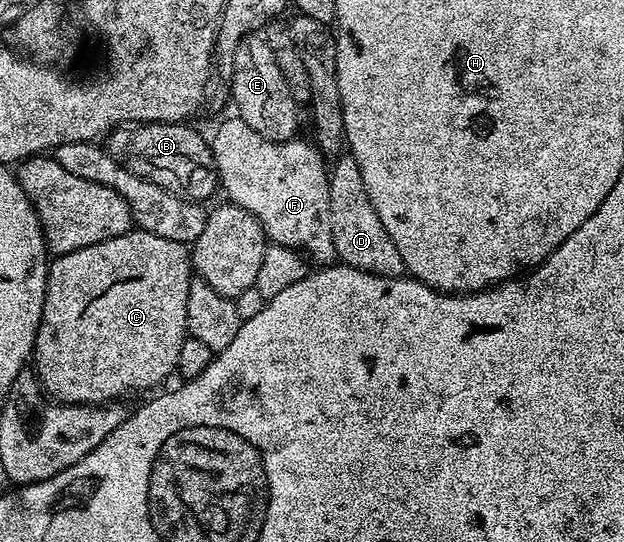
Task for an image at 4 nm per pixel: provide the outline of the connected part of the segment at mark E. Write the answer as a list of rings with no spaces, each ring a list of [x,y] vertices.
[[[259,33],[248,34],[240,40],[232,57],[232,102],[236,105],[235,113],[258,136],[266,136],[266,140],[289,142],[297,137],[300,126],[298,104],[282,77],[278,68],[278,60],[274,60],[274,52],[270,52],[266,40]]]

